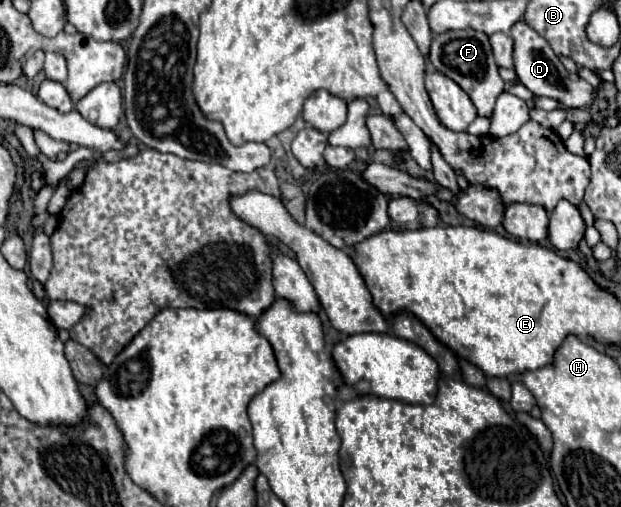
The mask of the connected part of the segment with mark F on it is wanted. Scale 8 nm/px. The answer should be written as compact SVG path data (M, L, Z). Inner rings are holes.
M463 29L463 31L445 31L439 35L433 35L429 61L437 71L451 77L475 103L479 115L491 115L495 107L495 99L503 91L503 79L497 73L497 65L491 55L491 45L487 35L475 29Z

